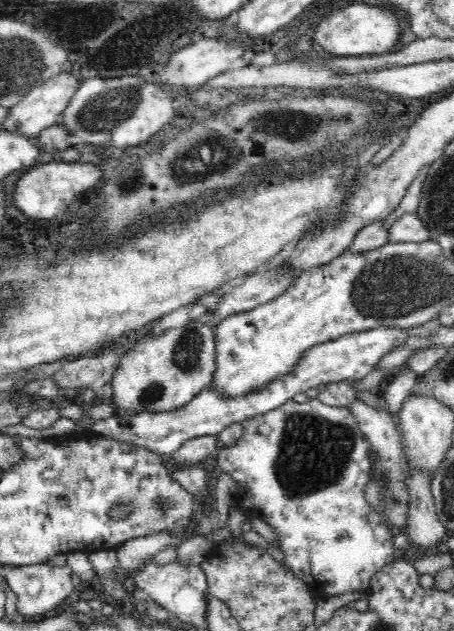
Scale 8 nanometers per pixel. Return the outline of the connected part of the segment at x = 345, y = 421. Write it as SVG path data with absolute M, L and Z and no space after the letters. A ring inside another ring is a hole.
M309 398L307 403L295 403L295 401L291 400L263 415L248 417L245 421L242 421L242 426L243 435L230 446L224 446L219 451L217 458L217 471L219 471L219 474L229 474L237 482L238 490L235 493L235 505L245 512L247 518L260 517L278 533L276 543L284 553L284 563L291 568L291 571L299 579L308 585L308 590L316 599L325 597L325 595L343 595L343 593L349 593L349 591L368 590L370 579L373 575L382 567L395 561L393 558L395 549L393 548L392 539L397 531L382 523L381 513L373 511L365 499L366 491L364 491L364 487L367 483L371 482L371 475L373 475L372 467L375 467L372 466L373 453L370 450L370 443L364 437L349 407L329 407L329 405L321 403L317 398ZM261 425L269 427L270 431L268 435L261 435L261 431L259 431Z

